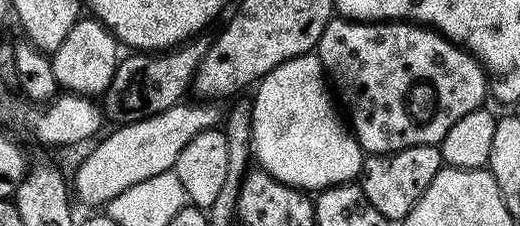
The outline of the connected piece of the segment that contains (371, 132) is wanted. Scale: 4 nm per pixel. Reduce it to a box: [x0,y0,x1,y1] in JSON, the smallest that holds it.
[315,16,490,156]

